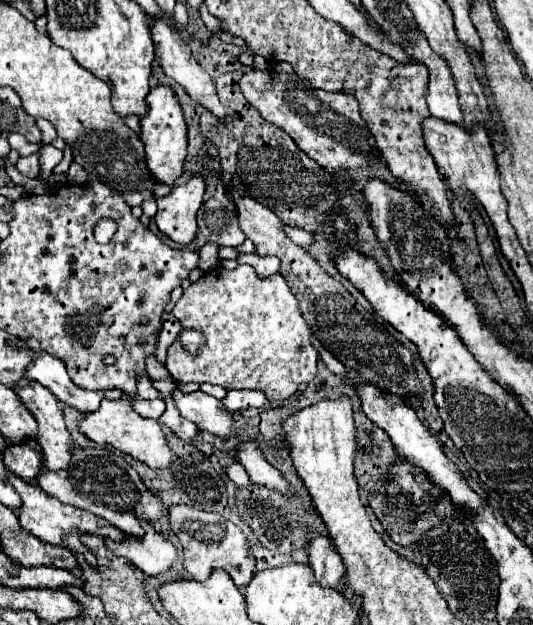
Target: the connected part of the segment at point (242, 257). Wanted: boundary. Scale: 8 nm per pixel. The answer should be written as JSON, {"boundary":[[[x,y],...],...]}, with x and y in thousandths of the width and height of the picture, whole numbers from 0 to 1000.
{"boundary":[[[448,405],[445,411],[448,421],[460,421],[460,424],[471,424],[486,443],[505,443],[505,440],[516,440],[523,437],[523,418],[520,411],[490,411],[482,405]]]}

